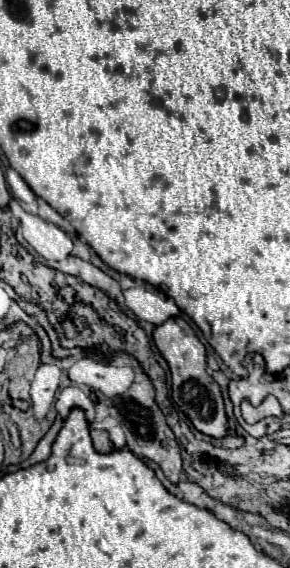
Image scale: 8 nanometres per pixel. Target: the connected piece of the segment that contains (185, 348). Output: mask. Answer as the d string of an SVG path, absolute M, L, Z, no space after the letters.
M174 316L174 318L168 318L164 324L156 326L152 338L154 338L154 344L158 346L158 350L162 352L162 356L166 358L170 372L172 372L172 400L182 408L182 412L192 420L192 424L200 432L204 432L212 438L226 436L228 434L226 412L224 412L224 400L220 394L220 386L206 372L208 370L206 348L198 340L192 326L182 316Z

